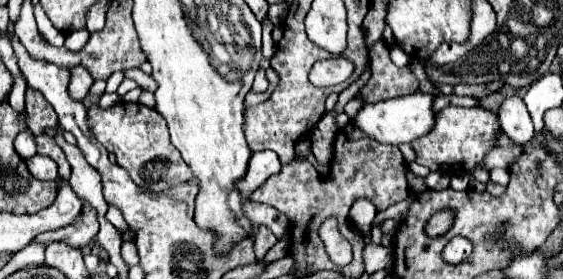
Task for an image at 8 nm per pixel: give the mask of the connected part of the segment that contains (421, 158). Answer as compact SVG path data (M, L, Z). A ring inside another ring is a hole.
M446 107L438 113L434 129L412 141L412 147L416 151L416 163L428 167L430 171L446 171L446 173L458 173L458 171L472 171L484 161L484 155L494 149L494 141L502 133L498 115L484 109L484 107Z

